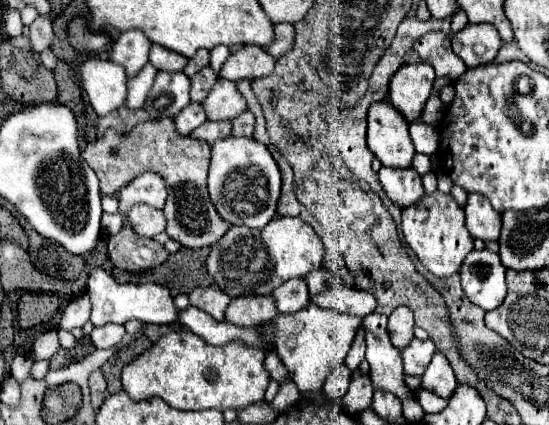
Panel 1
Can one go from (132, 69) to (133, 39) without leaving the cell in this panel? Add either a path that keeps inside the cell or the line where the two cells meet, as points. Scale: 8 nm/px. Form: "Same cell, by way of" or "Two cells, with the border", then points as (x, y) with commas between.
Same cell, by way of (138, 53)

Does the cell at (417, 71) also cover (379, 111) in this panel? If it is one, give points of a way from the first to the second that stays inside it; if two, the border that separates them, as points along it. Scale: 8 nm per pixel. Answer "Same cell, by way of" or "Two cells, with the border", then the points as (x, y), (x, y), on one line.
Two cells, with the border (388, 98), (390, 99), (390, 102), (402, 113), (402, 116), (404, 116), (404, 118), (406, 118), (406, 120), (409, 123)

